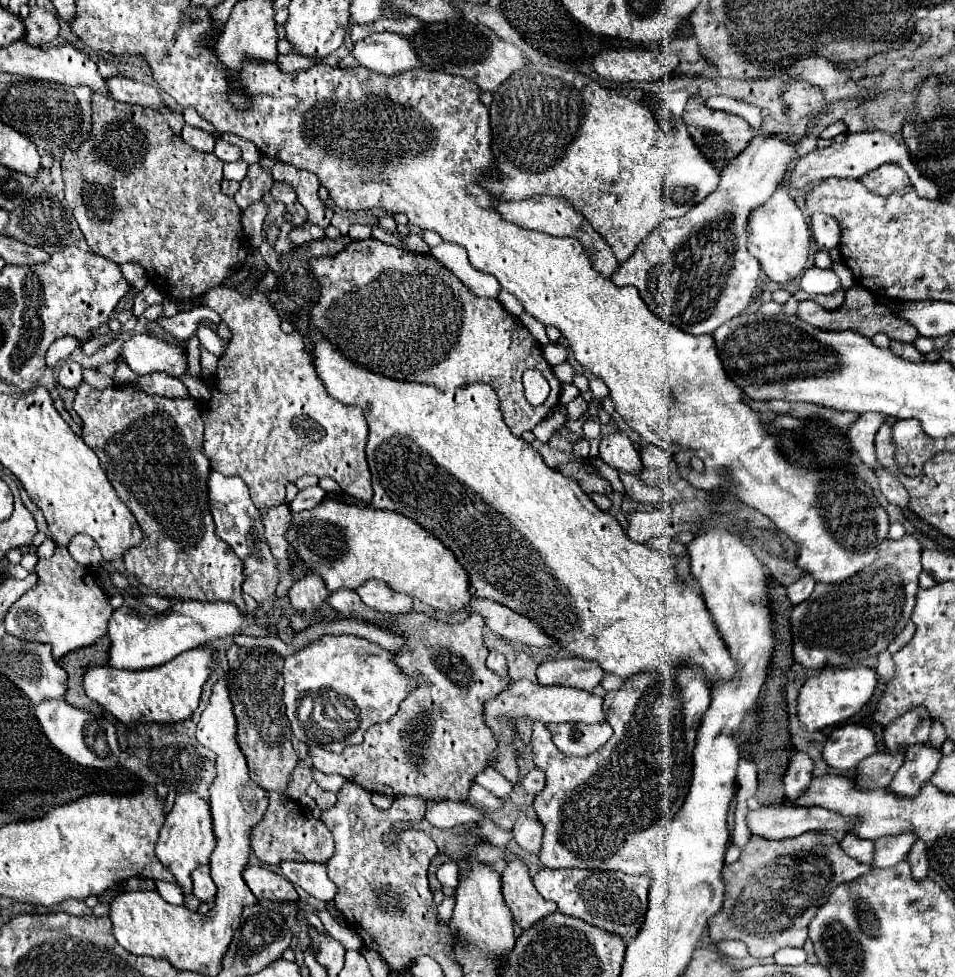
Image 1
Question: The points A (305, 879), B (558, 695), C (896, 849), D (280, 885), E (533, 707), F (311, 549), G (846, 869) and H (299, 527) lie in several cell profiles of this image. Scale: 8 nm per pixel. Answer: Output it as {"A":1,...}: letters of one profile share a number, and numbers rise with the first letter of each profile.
{"A":1,"B":2,"C":3,"D":4,"E":2,"F":5,"G":6,"H":5}

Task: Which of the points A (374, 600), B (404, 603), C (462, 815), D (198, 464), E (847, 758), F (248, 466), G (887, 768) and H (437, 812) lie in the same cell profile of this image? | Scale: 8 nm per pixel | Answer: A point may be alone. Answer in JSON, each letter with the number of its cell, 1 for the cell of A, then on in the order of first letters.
{"A":1,"B":1,"C":2,"D":3,"E":4,"F":5,"G":6,"H":2}

